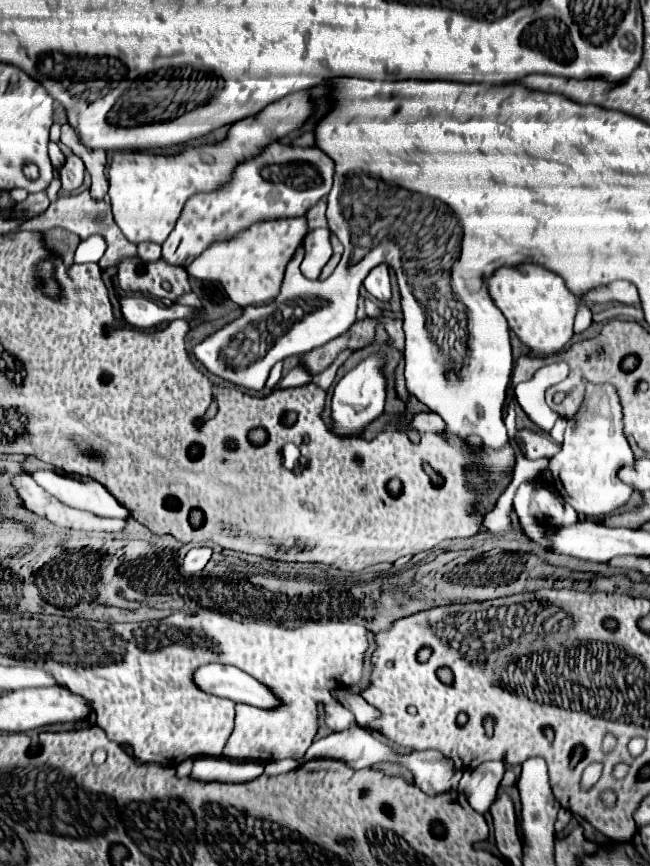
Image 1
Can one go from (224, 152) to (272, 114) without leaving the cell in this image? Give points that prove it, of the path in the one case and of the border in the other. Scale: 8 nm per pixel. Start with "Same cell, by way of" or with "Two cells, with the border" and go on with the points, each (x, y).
Same cell, by way of (249, 133)

